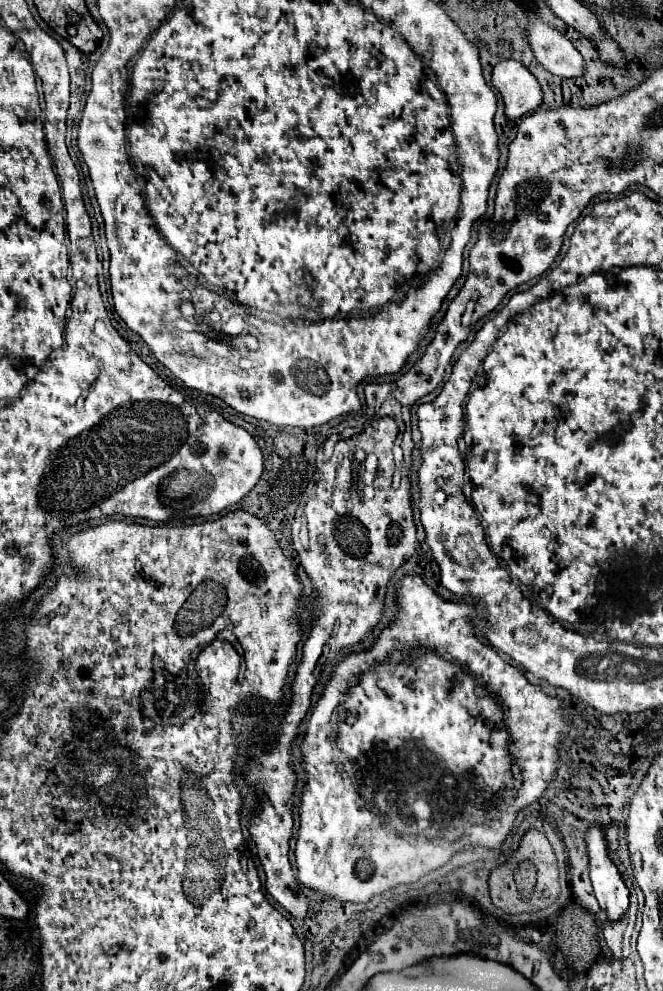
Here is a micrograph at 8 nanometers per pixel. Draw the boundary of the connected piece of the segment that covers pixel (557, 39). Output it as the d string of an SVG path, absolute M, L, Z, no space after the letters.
M531 23L529 45L535 59L557 77L579 77L585 73L585 61L573 43L559 31L543 23Z

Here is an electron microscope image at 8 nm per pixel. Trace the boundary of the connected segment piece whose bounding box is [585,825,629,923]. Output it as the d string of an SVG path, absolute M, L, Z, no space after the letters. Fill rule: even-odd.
M591 825L587 831L587 849L589 849L589 867L591 867L591 883L595 889L595 897L599 901L601 911L609 921L619 921L625 917L629 907L629 891L609 859L607 843L601 827Z

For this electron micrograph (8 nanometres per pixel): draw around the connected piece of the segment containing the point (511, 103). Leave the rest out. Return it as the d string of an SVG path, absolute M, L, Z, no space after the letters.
M507 59L495 65L491 81L503 97L505 115L511 121L535 111L543 101L543 93L537 79L519 61Z

